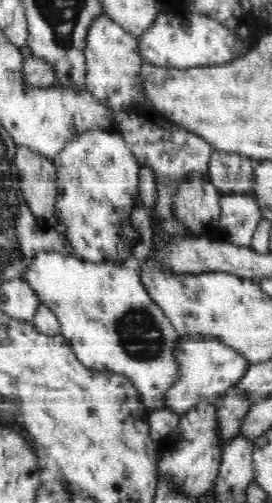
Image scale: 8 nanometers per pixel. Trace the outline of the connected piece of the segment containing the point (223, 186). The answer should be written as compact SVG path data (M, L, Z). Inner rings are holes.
M213 152L207 174L222 195L232 193L252 195L254 163L255 160L243 156Z

